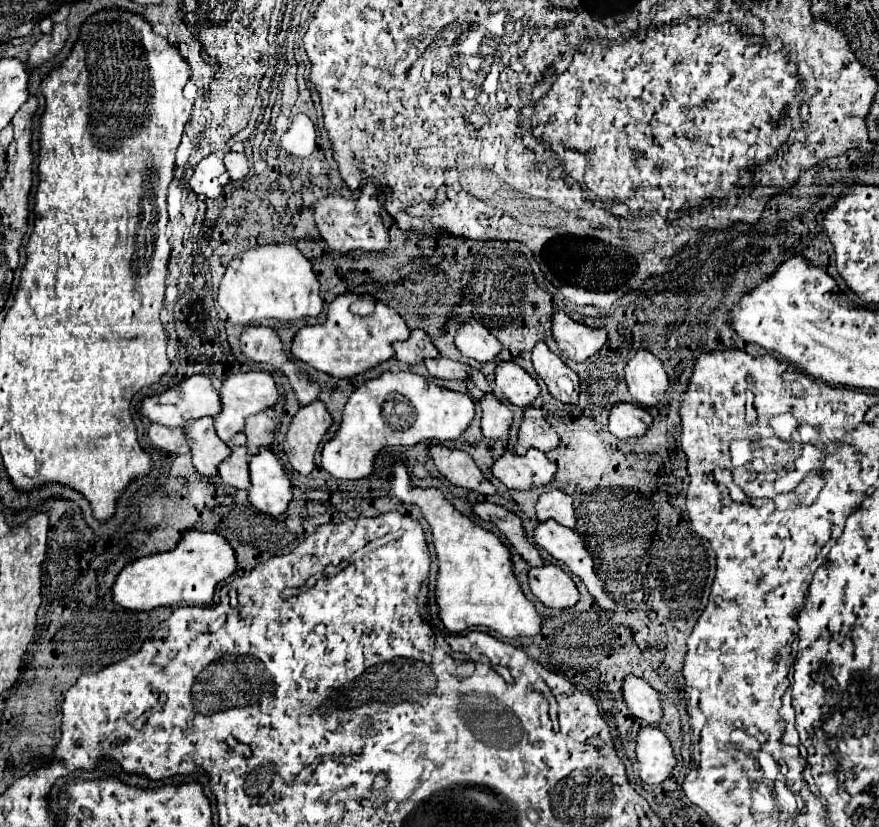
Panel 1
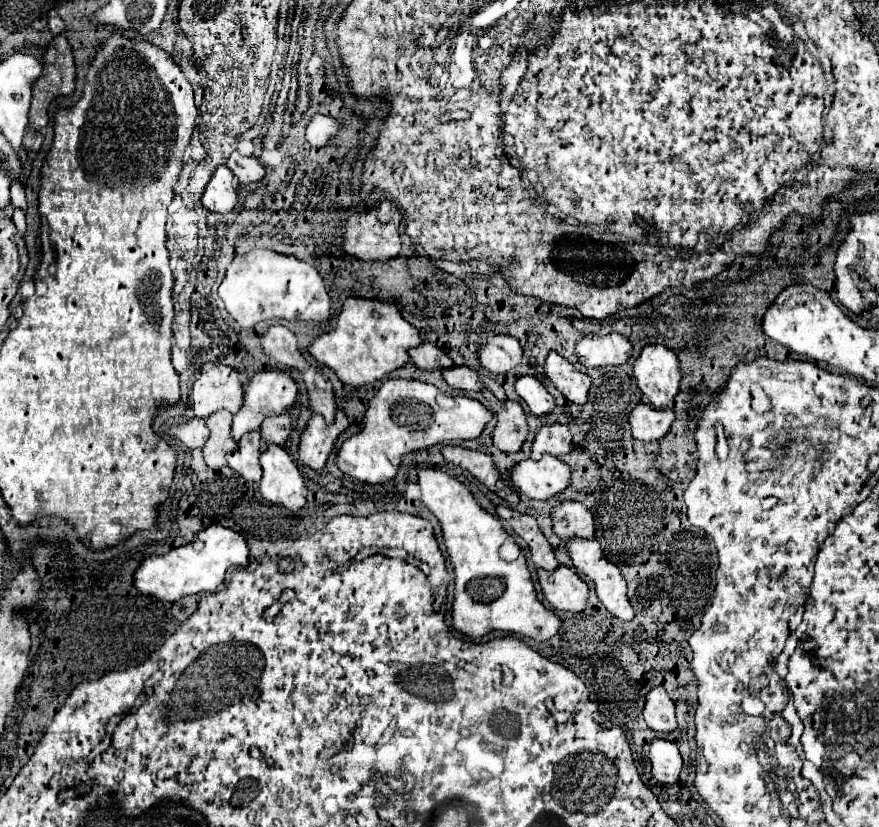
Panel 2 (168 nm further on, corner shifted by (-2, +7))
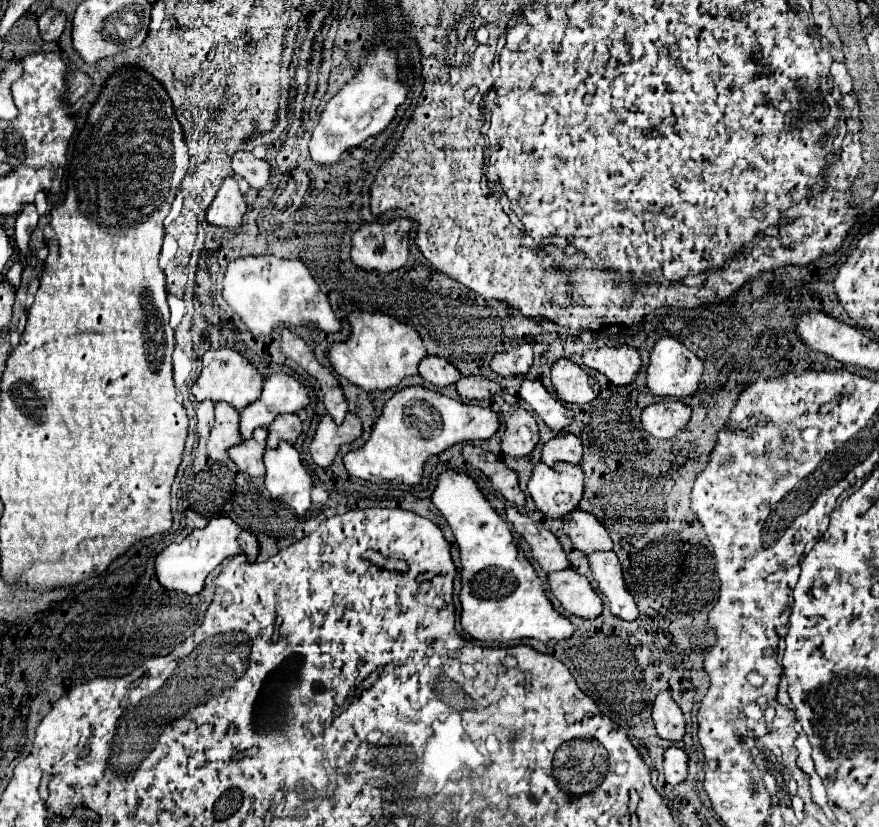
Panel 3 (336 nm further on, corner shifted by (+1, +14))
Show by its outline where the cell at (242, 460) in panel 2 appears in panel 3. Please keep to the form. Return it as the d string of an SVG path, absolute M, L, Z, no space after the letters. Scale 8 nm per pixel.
M257 428L251 440L245 440L243 444L233 446L227 452L241 472L249 476L263 476L265 474L265 466L263 466L265 446L267 446L267 430Z

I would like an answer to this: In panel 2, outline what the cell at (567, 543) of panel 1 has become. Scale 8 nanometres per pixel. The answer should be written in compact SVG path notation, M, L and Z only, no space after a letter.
M566 539L566 549L578 571L594 581L596 595L602 605L622 621L634 617L632 605L626 597L626 581L620 575L620 569L604 557L604 551L596 539Z

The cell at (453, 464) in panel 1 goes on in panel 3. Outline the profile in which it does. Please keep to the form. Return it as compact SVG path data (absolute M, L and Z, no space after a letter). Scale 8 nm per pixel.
M465 446L463 458L473 468L481 470L509 502L513 502L515 506L525 506L525 494L519 488L517 472L511 470L503 460L499 460L495 454L483 450L481 446Z

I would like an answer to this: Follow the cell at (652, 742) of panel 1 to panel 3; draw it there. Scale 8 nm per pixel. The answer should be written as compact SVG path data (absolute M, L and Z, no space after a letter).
M677 746L667 748L665 762L663 762L665 780L669 784L681 784L687 778L687 762L689 762L689 756L685 754L683 748L677 748Z

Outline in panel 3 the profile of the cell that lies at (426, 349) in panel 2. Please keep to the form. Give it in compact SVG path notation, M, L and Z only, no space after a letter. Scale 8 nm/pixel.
M439 356L423 358L419 364L419 374L435 386L453 386L461 378L459 370L449 360Z

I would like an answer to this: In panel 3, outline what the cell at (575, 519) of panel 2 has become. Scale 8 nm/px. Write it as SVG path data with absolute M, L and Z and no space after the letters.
M583 510L571 512L563 522L565 534L571 538L573 546L583 554L597 552L597 550L611 550L613 542L609 532L599 524L599 520Z

